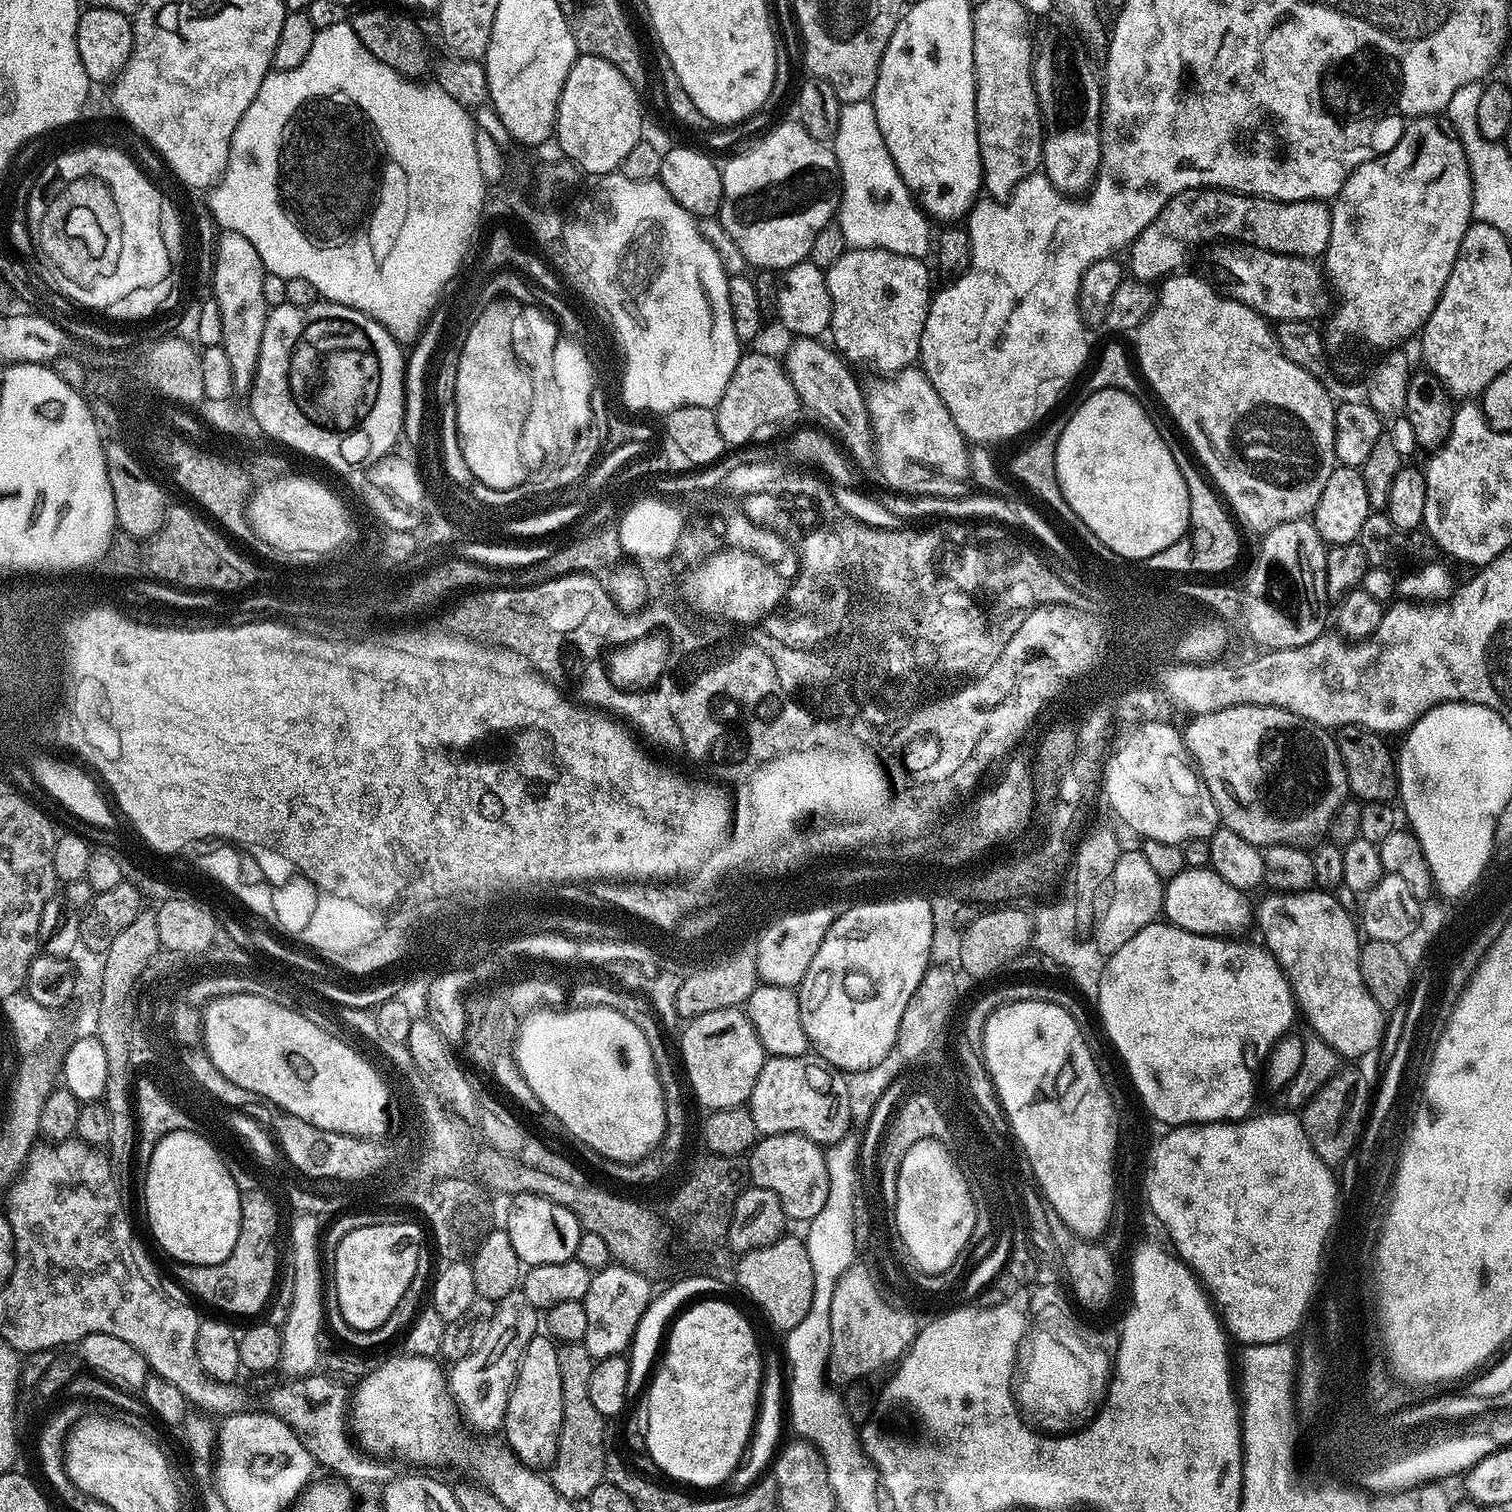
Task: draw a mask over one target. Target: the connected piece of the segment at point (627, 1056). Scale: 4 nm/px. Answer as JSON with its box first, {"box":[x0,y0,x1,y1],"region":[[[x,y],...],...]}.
{"box":[514,1008,665,1165],"region":[[[576,1008],[572,1014],[568,1012],[546,1012],[550,1010],[540,1010],[544,1012],[536,1012],[524,1025],[520,1028],[520,1033],[516,1036],[516,1046],[514,1045],[514,1057],[516,1064],[521,1070],[522,1077],[529,1083],[531,1090],[537,1095],[538,1100],[545,1113],[553,1116],[570,1135],[576,1140],[581,1140],[593,1153],[603,1156],[607,1160],[616,1160],[620,1164],[634,1165],[643,1161],[657,1147],[661,1147],[665,1136],[664,1121],[664,1103],[661,1102],[660,1094],[662,1086],[658,1084],[654,1058],[650,1050],[650,1042],[646,1042],[646,1037],[642,1034],[642,1030],[638,1030],[638,1026],[634,1022],[630,1022],[630,1018],[626,1018],[618,1010],[610,1010],[609,1008]]]}

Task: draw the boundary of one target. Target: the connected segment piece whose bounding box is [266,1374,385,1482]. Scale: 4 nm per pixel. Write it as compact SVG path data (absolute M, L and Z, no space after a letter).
M308 1374L305 1380L292 1380L289 1384L281 1383L273 1392L269 1392L266 1397L267 1411L271 1415L276 1416L283 1424L288 1424L290 1430L294 1430L294 1434L298 1438L298 1442L302 1442L302 1446L306 1446L306 1450L316 1460L317 1465L321 1469L329 1468L329 1473L335 1474L337 1477L343 1478L345 1481L352 1480L380 1480L385 1479L384 1468L379 1461L367 1458L357 1447L348 1442L348 1436L344 1433L344 1420L346 1424L346 1392L344 1396L344 1388L340 1384L335 1384L327 1375L312 1376L316 1374Z

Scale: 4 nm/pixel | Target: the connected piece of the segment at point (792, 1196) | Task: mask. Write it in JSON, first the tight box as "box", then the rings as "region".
{"box":[747,1134,831,1222],"region":[[[774,1134],[757,1139],[756,1147],[747,1157],[751,1183],[762,1190],[774,1190],[789,1221],[807,1222],[822,1211],[831,1182],[826,1170],[825,1149],[802,1134]]]}

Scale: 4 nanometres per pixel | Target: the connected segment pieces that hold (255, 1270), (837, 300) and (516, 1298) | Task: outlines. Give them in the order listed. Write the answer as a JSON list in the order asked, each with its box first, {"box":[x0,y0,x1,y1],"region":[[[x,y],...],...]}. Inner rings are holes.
[{"box":[172,1193,281,1316],"region":[[[253,1193],[240,1197],[240,1229],[238,1242],[234,1242],[234,1250],[230,1250],[230,1258],[217,1264],[181,1264],[173,1263],[172,1272],[197,1296],[224,1312],[233,1312],[236,1316],[252,1316],[255,1312],[263,1313],[266,1305],[272,1300],[274,1289],[278,1283],[278,1256],[276,1260],[276,1228],[281,1227],[281,1217],[276,1214],[273,1197],[266,1193]]]},{"box":[827,248,930,374],"region":[[[854,248],[844,251],[838,262],[827,269],[828,289],[832,299],[831,343],[845,361],[873,364],[881,368],[879,371],[884,374],[895,374],[917,363],[930,303],[928,268],[924,263],[923,259],[915,256],[903,256],[882,248]]]},{"box":[450,1290,538,1429],"region":[[[522,1290],[506,1294],[496,1305],[490,1326],[480,1337],[476,1348],[466,1358],[455,1361],[450,1368],[450,1391],[463,1419],[473,1429],[499,1429],[504,1422],[512,1383],[520,1368],[526,1346],[538,1335],[538,1309],[530,1306]]]}]

